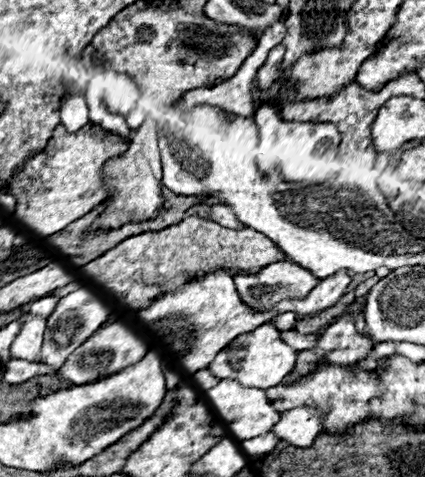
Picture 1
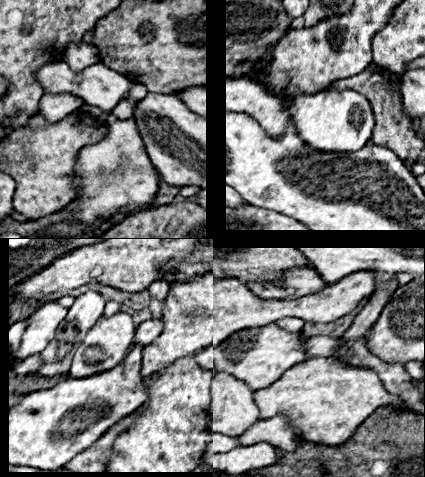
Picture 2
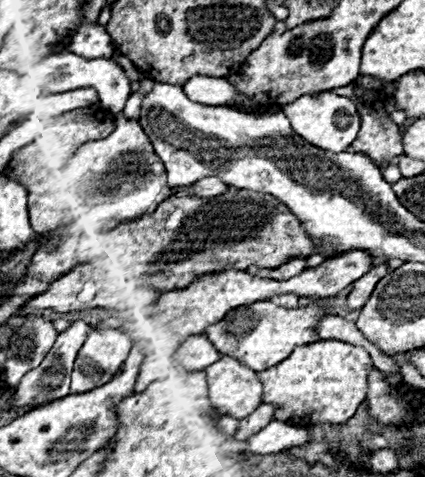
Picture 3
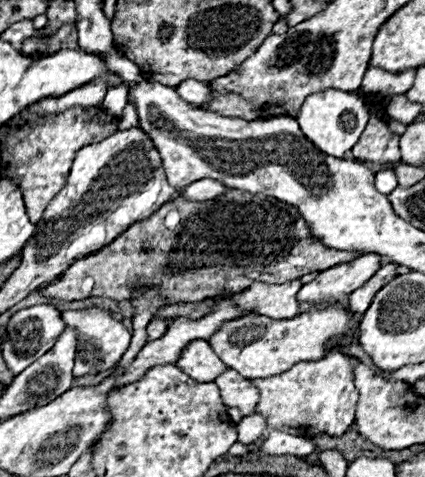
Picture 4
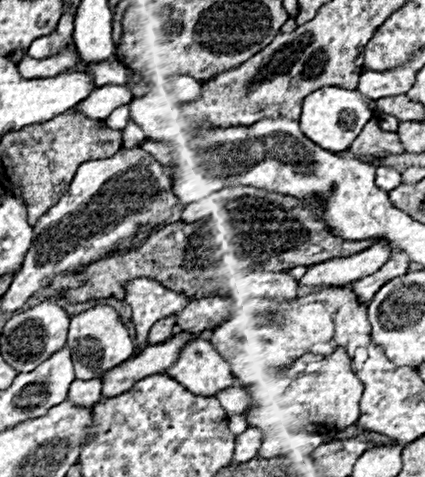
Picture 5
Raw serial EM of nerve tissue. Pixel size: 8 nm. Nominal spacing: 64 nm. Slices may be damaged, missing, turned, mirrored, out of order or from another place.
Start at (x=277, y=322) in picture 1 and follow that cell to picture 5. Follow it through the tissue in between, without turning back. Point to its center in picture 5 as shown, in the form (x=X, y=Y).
(x=250, y=286)

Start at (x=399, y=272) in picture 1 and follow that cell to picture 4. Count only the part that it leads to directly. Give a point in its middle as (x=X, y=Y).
(x=415, y=317)

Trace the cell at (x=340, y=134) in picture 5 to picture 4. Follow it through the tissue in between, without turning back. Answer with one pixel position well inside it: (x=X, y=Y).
(x=335, y=122)

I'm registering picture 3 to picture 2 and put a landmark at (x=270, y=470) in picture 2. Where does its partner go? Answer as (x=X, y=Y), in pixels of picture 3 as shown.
(x=283, y=450)

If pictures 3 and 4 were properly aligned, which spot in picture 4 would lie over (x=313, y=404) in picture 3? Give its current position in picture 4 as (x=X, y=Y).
(x=311, y=413)

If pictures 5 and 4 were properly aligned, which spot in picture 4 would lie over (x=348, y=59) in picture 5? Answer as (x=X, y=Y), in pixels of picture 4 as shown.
(x=356, y=54)

